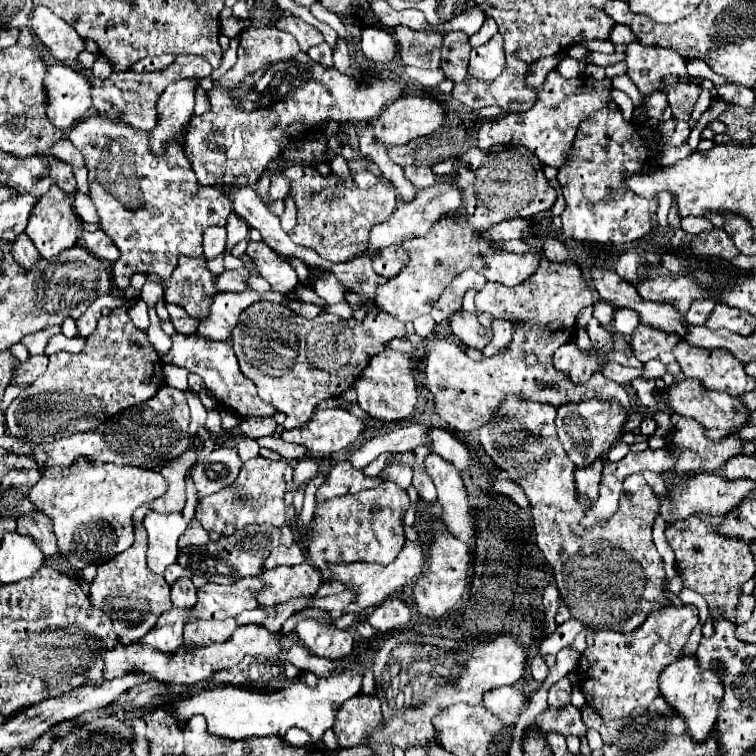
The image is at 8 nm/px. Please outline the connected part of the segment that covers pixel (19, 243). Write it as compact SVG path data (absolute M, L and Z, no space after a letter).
M20 234L14 242L14 260L24 268L24 270L30 270L30 266L34 266L34 262L38 262L40 254L38 250L34 250L34 244L30 242L30 238L26 238L26 234Z

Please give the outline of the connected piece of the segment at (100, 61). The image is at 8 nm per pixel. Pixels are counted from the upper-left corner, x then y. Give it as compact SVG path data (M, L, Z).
M100 55L92 66L92 72L95 77L106 79L112 73L111 63Z

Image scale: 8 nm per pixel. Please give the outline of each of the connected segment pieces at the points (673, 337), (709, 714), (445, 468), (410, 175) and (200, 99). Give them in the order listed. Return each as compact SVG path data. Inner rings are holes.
M638 326L630 336L630 346L640 362L648 362L654 358L664 364L670 364L674 360L672 348L678 342L680 342L678 334L646 326Z
M684 656L684 658L678 658L676 662L668 664L666 670L662 670L658 682L660 682L660 694L666 698L668 706L674 708L684 718L686 730L690 732L690 736L696 742L704 742L708 738L708 734L712 732L712 726L718 716L718 706L720 706L720 700L724 694L720 672L718 670L702 672L702 670L698 670L694 656Z
M430 452L424 460L426 472L432 478L438 490L438 502L442 506L442 522L448 526L450 534L468 546L474 542L474 522L472 522L472 508L468 502L468 490L460 478L460 472L440 458L438 454Z
M404 166L404 176L416 186L416 188L428 188L436 184L436 174L432 172L430 166Z
M198 86L196 90L196 105L194 106L193 113L195 115L202 115L208 110L208 100L206 100L206 90L202 86Z

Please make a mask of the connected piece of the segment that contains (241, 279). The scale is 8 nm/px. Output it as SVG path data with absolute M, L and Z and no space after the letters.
M246 268L226 270L224 274L218 276L218 290L222 290L222 292L244 292L244 290L250 290L248 276L250 276L250 272Z

